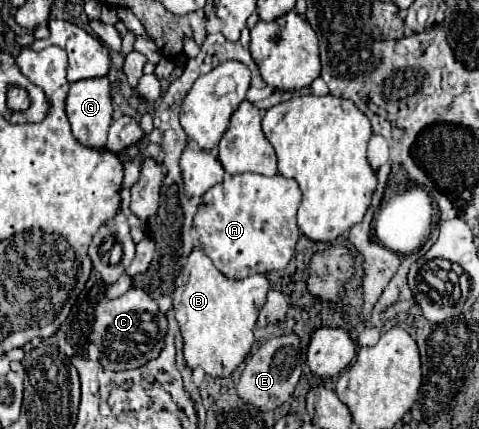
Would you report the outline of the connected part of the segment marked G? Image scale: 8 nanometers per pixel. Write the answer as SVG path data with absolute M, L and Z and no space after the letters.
M107 77L71 83L67 95L67 117L75 139L87 147L105 147L113 113L109 91Z

